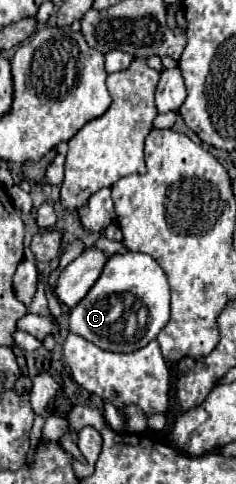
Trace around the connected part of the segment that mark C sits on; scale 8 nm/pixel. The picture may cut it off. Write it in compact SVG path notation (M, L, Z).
M126 253L126 255L112 255L100 279L88 291L88 295L70 311L70 333L80 335L92 341L96 347L104 351L118 351L118 353L132 353L146 347L156 335L164 329L170 319L170 285L162 271L162 267L144 253Z

